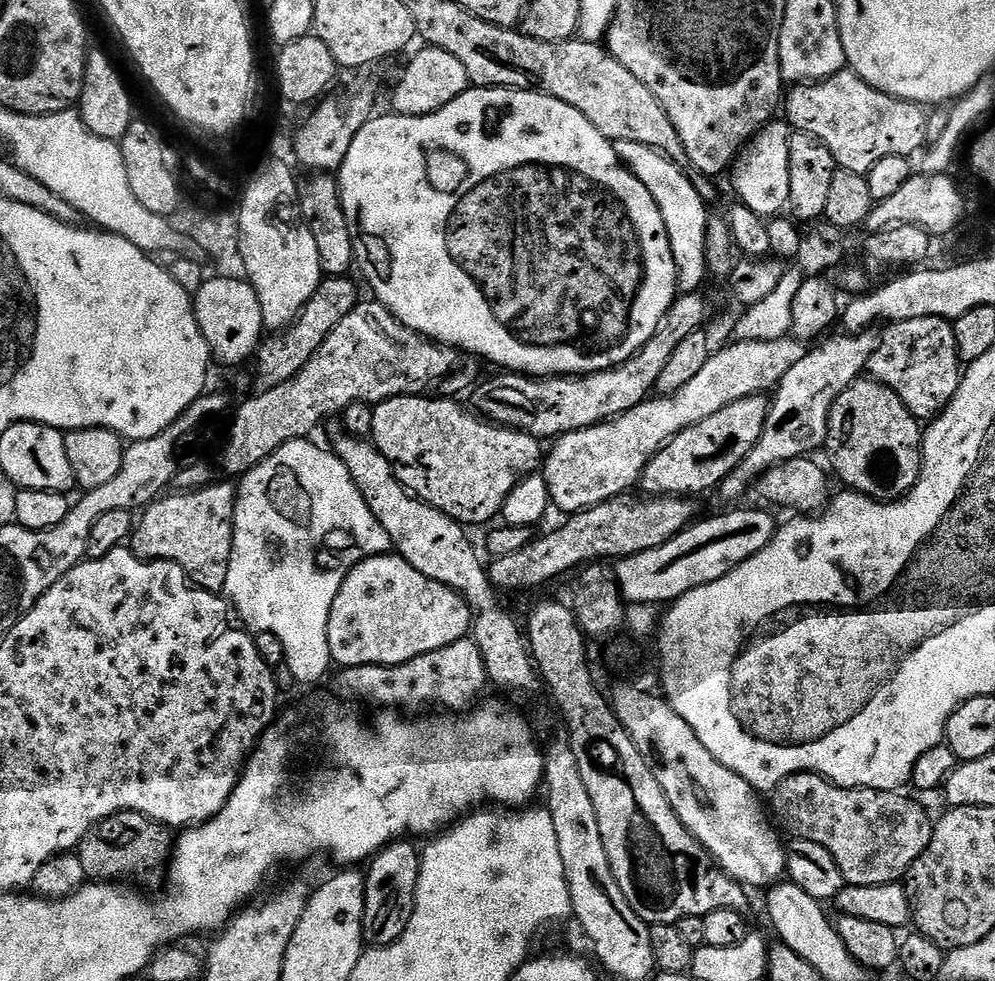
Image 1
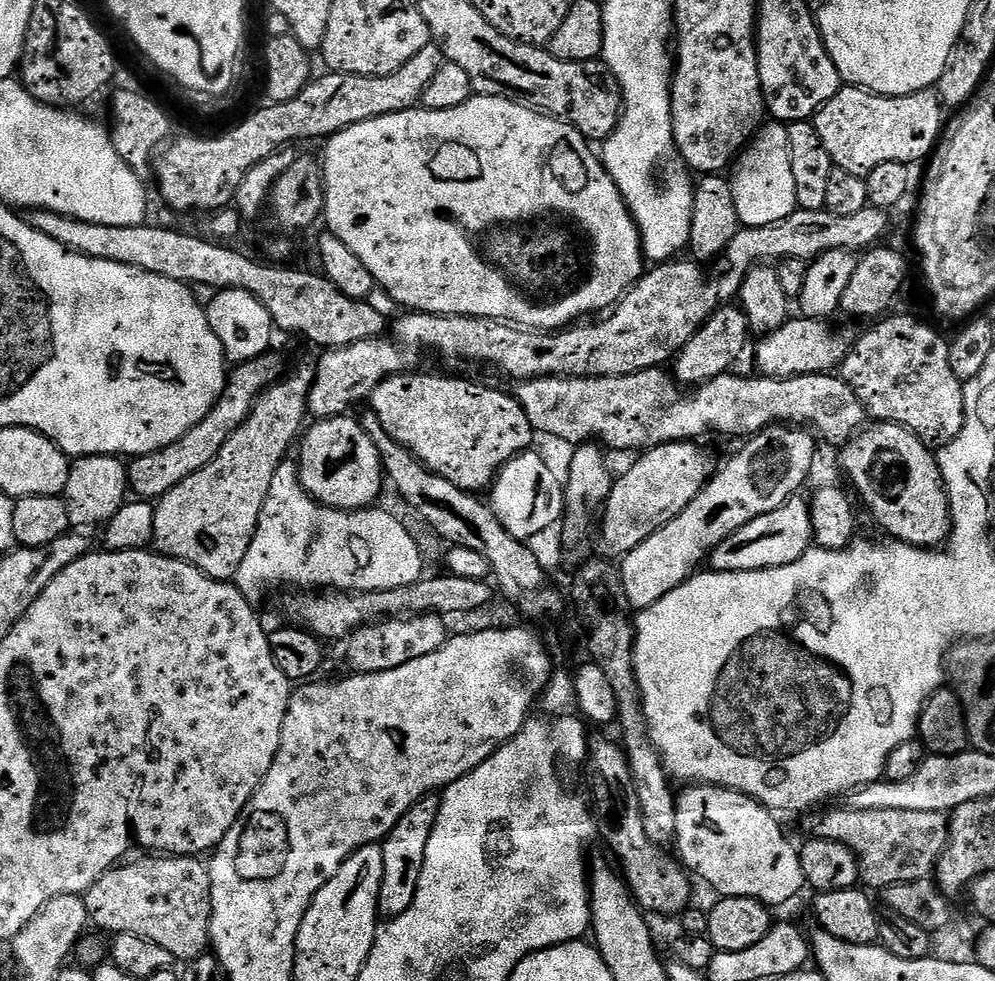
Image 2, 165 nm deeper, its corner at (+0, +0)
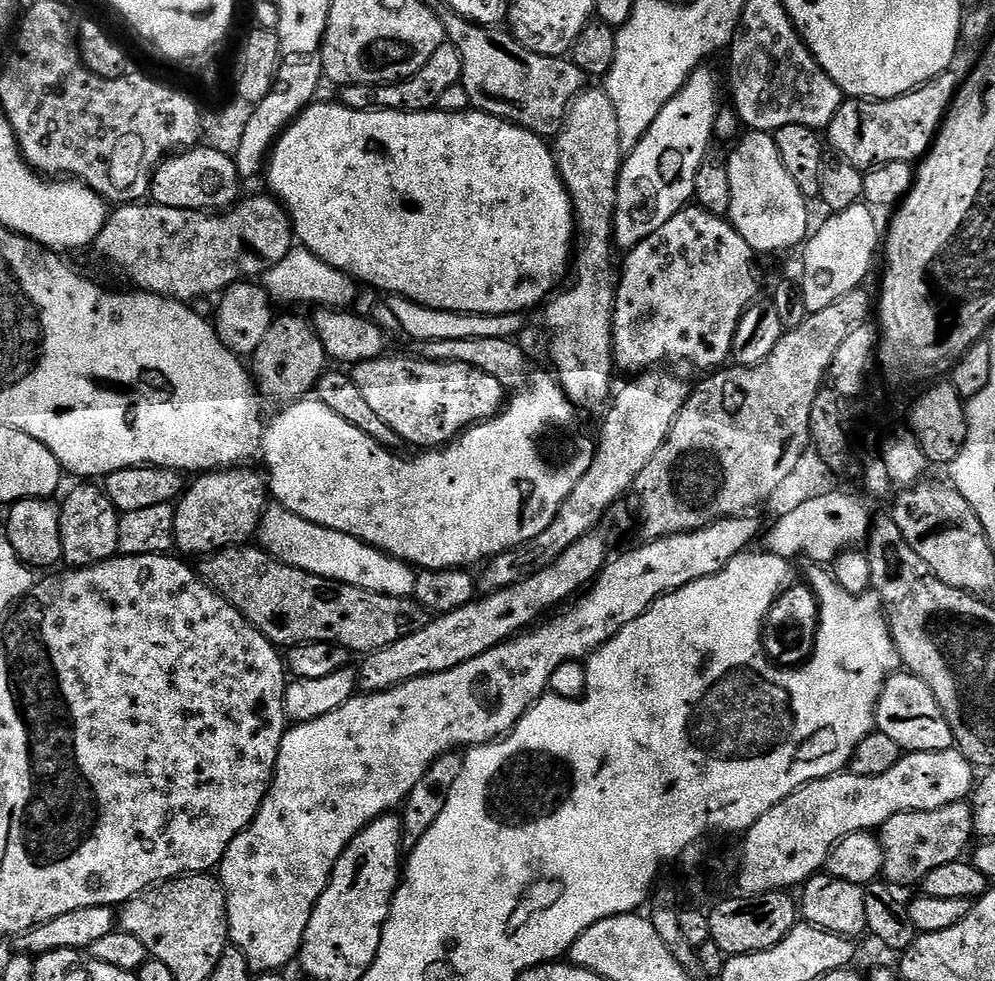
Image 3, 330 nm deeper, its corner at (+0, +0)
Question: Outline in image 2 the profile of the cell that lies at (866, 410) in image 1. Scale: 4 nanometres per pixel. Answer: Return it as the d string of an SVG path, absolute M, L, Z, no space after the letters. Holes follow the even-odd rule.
M872 422L867 426L860 429L856 435L850 437L844 445L839 449L840 452L840 468L848 475L848 480L852 483L851 491L857 492L860 495L860 500L869 508L870 511L876 515L876 520L889 532L893 541L901 544L915 544L917 549L920 550L932 550L937 546L945 543L946 537L950 531L951 513L948 510L948 491L944 489L944 479L940 473L940 462L937 453L933 451L927 444L923 444L917 436L915 436L910 430L906 430L902 426L897 424L885 424L883 422Z

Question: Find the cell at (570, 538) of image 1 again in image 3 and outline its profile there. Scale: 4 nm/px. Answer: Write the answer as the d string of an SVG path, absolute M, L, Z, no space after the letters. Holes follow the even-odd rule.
M251 543L235 544L233 548L223 548L220 552L203 557L199 561L198 571L200 579L208 587L215 590L230 606L234 606L234 610L241 612L264 637L277 646L326 642L346 648L352 654L367 654L398 642L398 638L406 638L406 634L422 630L422 626L426 626L430 619L428 611L412 596L387 596L337 580L327 580L283 564L263 548Z

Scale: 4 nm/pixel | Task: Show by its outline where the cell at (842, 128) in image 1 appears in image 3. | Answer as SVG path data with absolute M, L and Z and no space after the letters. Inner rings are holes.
M946 71L927 80L913 92L895 96L893 100L845 99L826 129L831 151L833 148L837 157L850 161L861 170L886 162L919 161L931 148L940 125L944 123L948 106L958 91L958 79L954 73Z

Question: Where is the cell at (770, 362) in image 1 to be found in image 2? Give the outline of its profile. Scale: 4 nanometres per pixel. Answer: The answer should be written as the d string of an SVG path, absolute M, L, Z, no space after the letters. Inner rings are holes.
M790 318L778 330L767 333L756 348L755 371L762 376L777 376L789 380L792 376L828 374L839 369L850 350L850 340L844 332L835 332L828 320Z

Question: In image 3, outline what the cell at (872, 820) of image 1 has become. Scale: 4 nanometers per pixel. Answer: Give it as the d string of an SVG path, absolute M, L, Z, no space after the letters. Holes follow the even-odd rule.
M961 802L929 812L894 814L894 818L880 825L878 839L884 851L883 879L893 886L919 885L930 870L938 870L938 866L946 866L946 862L961 859L969 851L974 840L972 805Z

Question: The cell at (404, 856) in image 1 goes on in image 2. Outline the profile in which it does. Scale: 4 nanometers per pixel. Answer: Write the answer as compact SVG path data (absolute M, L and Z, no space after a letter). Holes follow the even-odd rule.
M439 795L424 796L402 818L398 826L382 842L382 886L378 894L378 912L381 917L391 918L406 914L418 894L418 878L422 878L422 866L426 862L426 846L430 843L430 834L434 830L436 816L440 812Z

